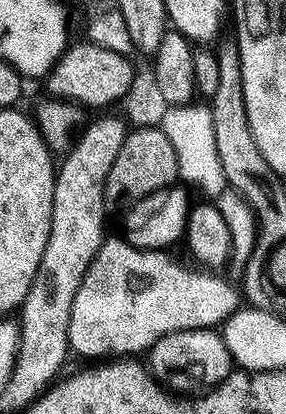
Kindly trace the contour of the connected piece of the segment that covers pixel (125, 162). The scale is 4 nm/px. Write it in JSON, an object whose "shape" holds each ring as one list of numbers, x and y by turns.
{"shape":[[137,126,125,133,122,148,118,148,118,156,114,156,110,176,106,176,104,200,109,207,122,206,121,208,124,208,145,194,171,187,179,178,178,155,166,133,160,126]]}

